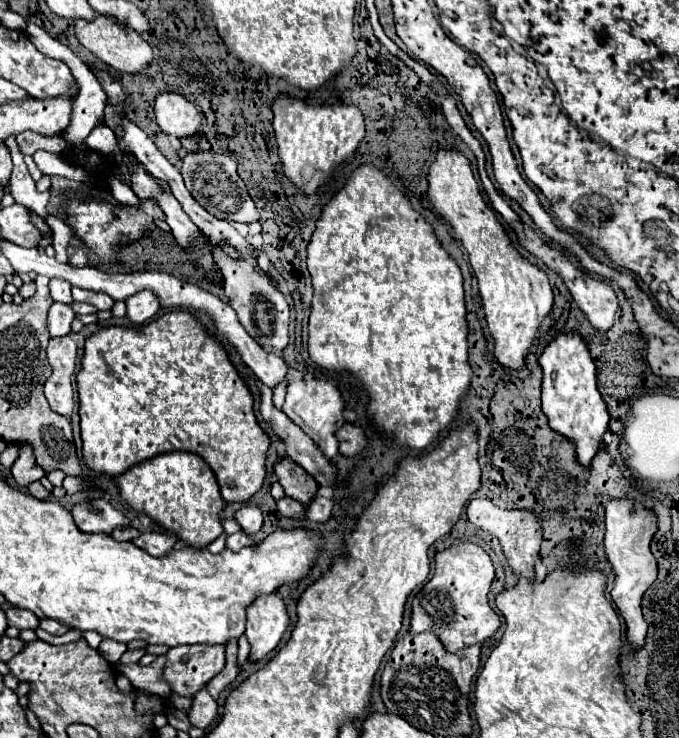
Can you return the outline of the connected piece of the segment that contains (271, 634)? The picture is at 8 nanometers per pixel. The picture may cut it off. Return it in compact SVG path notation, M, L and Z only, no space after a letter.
M278 593L258 597L248 609L246 637L250 643L250 661L260 661L266 657L282 639L288 627L288 613L282 597Z

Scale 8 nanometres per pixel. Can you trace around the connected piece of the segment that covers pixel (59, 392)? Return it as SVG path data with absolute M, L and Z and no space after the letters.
M70 335L50 339L48 363L52 375L44 383L44 395L56 413L70 417L74 407L72 377L78 373L78 345Z

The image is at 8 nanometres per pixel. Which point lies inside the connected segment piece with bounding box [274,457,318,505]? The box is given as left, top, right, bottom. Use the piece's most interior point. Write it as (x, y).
(297, 483)

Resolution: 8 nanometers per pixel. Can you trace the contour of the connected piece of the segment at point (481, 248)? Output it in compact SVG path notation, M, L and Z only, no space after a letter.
M438 151L428 173L428 185L428 201L432 209L454 229L454 239L468 253L472 271L478 279L490 335L494 337L496 359L504 367L518 371L526 369L526 357L534 347L542 321L550 315L554 305L554 293L546 273L524 261L510 245L510 239L504 233L496 213L486 205L464 155Z

